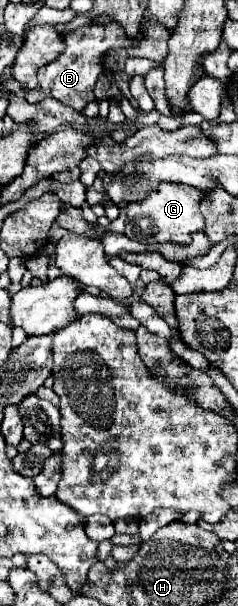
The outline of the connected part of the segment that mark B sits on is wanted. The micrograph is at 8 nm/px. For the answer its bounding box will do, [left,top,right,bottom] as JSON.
[25,23,135,111]

